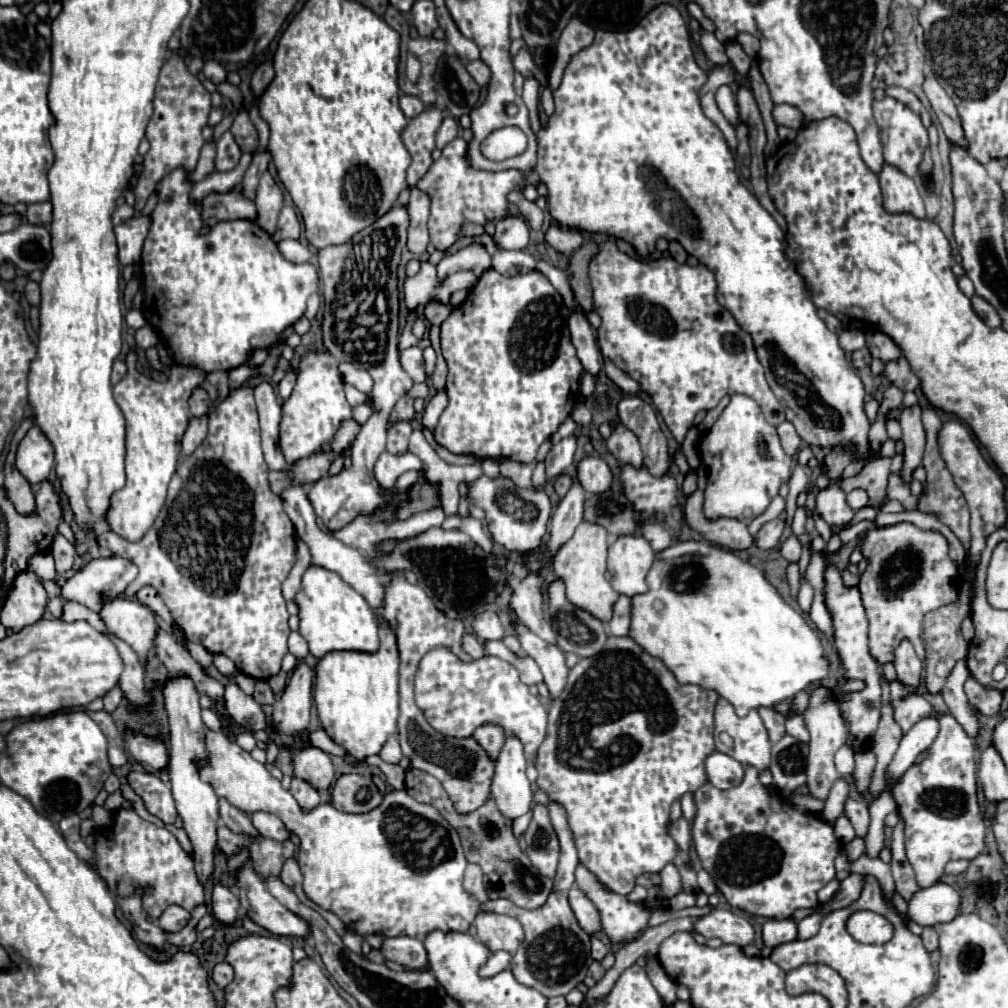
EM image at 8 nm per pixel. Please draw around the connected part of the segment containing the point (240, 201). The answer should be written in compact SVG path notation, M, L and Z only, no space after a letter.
M212 193L204 197L202 203L204 203L202 219L206 223L206 229L226 219L248 219L248 221L258 219L254 199L248 199L242 193Z

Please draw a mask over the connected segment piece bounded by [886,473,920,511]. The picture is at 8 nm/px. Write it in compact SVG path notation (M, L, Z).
M890 473L888 489L886 489L886 501L892 501L892 499L900 501L906 511L916 511L916 503L920 497L912 493L910 483L904 481L904 477L900 473Z

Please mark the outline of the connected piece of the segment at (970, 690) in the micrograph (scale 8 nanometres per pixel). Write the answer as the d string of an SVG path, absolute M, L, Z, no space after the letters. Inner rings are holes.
M970 677L964 685L966 695L970 705L980 713L980 715L998 715L1000 711L1000 703L1002 703L1002 693L994 691L994 689L984 689L974 677Z

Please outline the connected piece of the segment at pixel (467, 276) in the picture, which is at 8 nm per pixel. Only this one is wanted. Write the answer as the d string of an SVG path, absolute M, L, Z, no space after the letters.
M430 261L422 263L422 269L416 277L408 277L404 283L404 299L408 309L424 303L444 303L450 305L454 291L470 289L476 283L472 271L456 271L444 279L436 275L436 265Z

